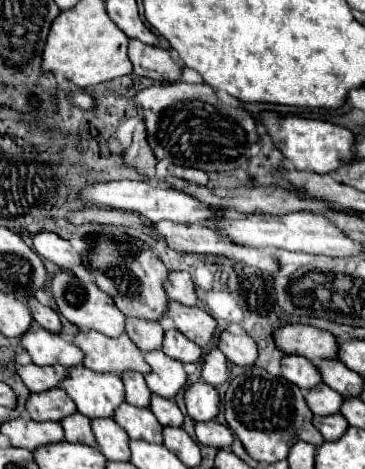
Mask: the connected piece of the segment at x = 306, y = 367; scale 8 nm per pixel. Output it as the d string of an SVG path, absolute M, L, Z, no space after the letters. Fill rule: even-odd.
M285 356L281 360L281 376L303 390L311 390L323 382L319 368L301 356Z

